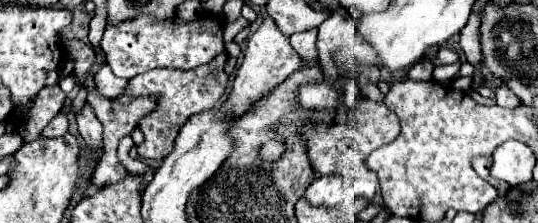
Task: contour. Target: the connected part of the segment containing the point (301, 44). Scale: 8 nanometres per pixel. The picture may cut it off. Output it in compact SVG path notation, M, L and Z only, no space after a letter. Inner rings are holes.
M312 28L312 32L298 32L290 36L290 44L298 50L298 54L306 60L316 60L318 52L316 52L316 28Z

